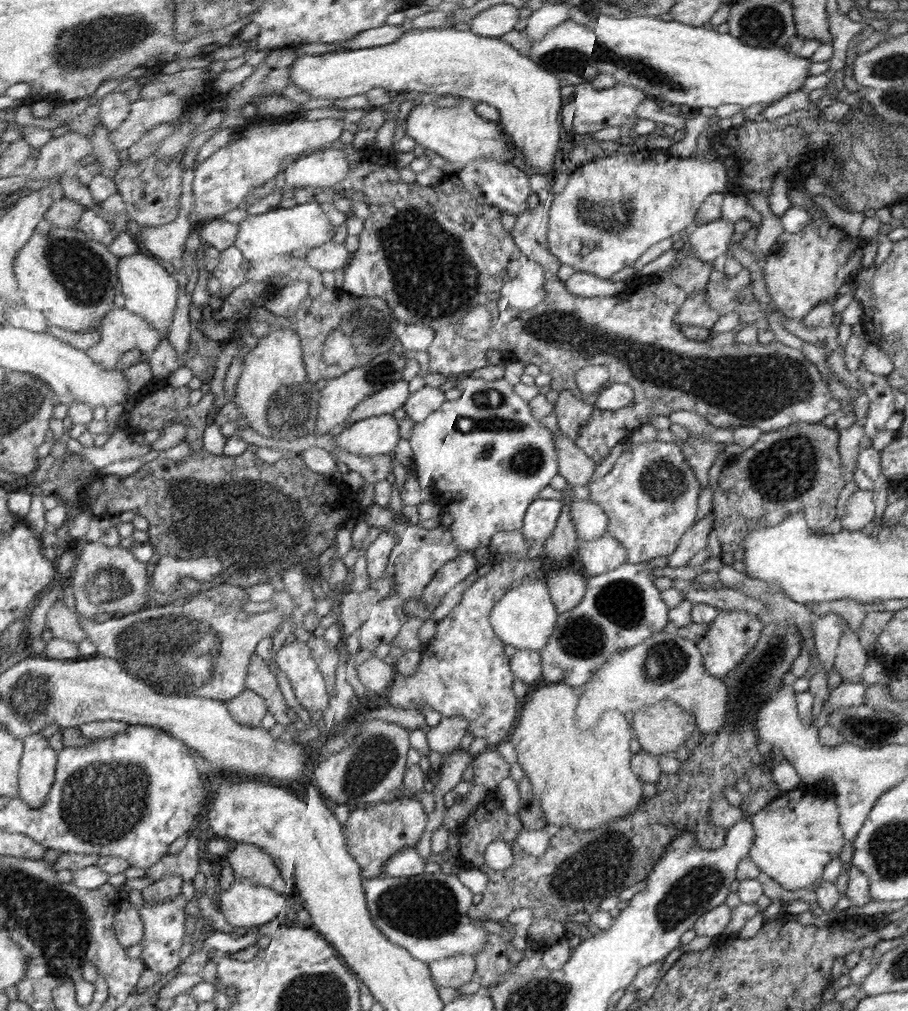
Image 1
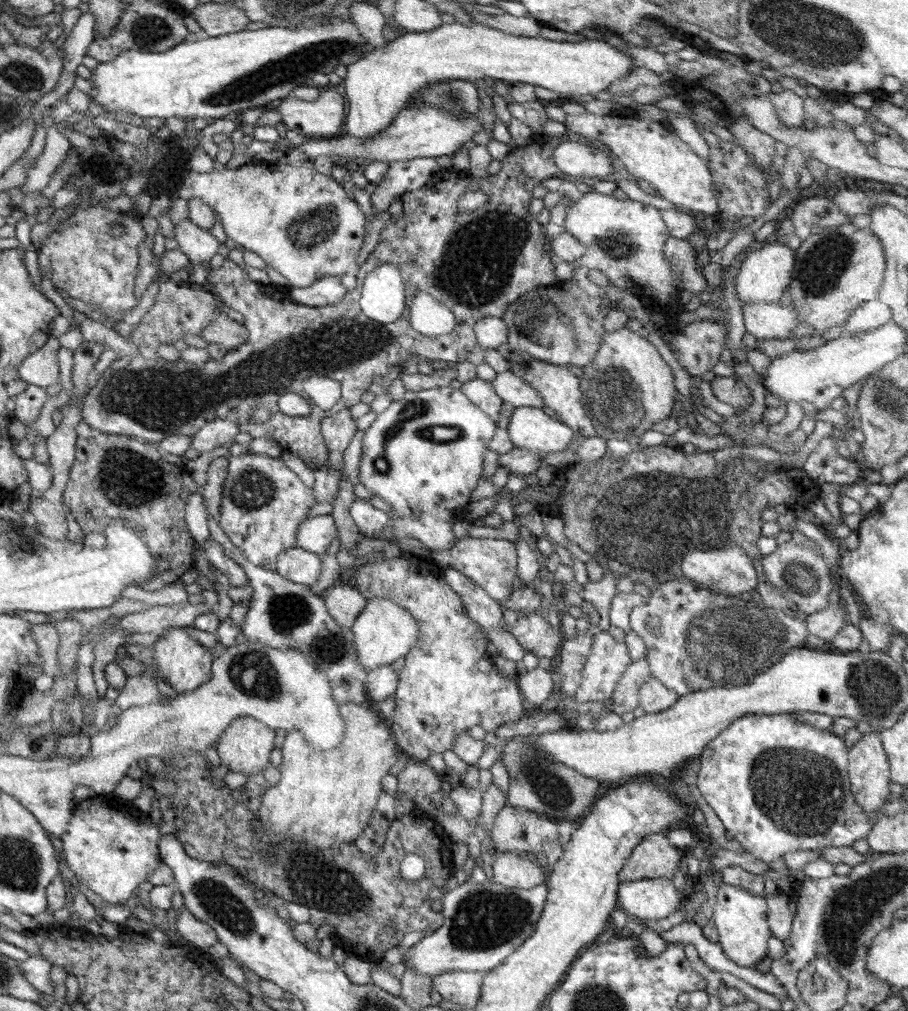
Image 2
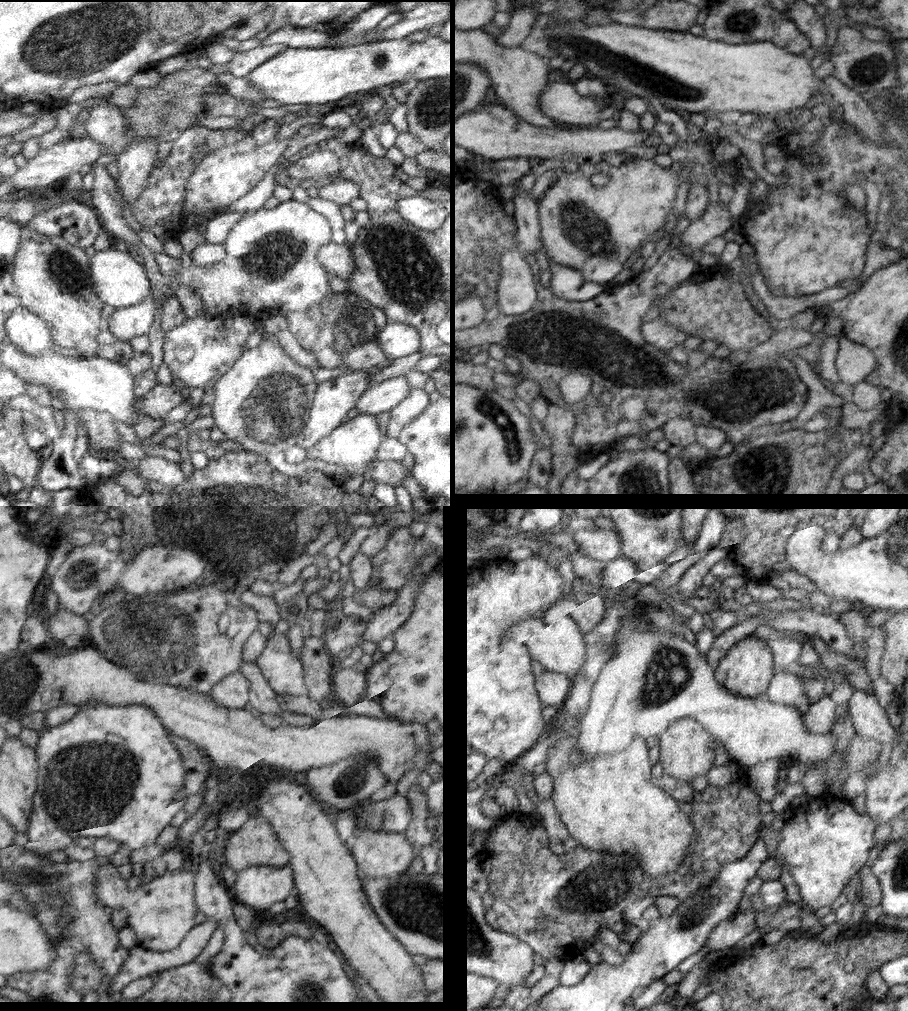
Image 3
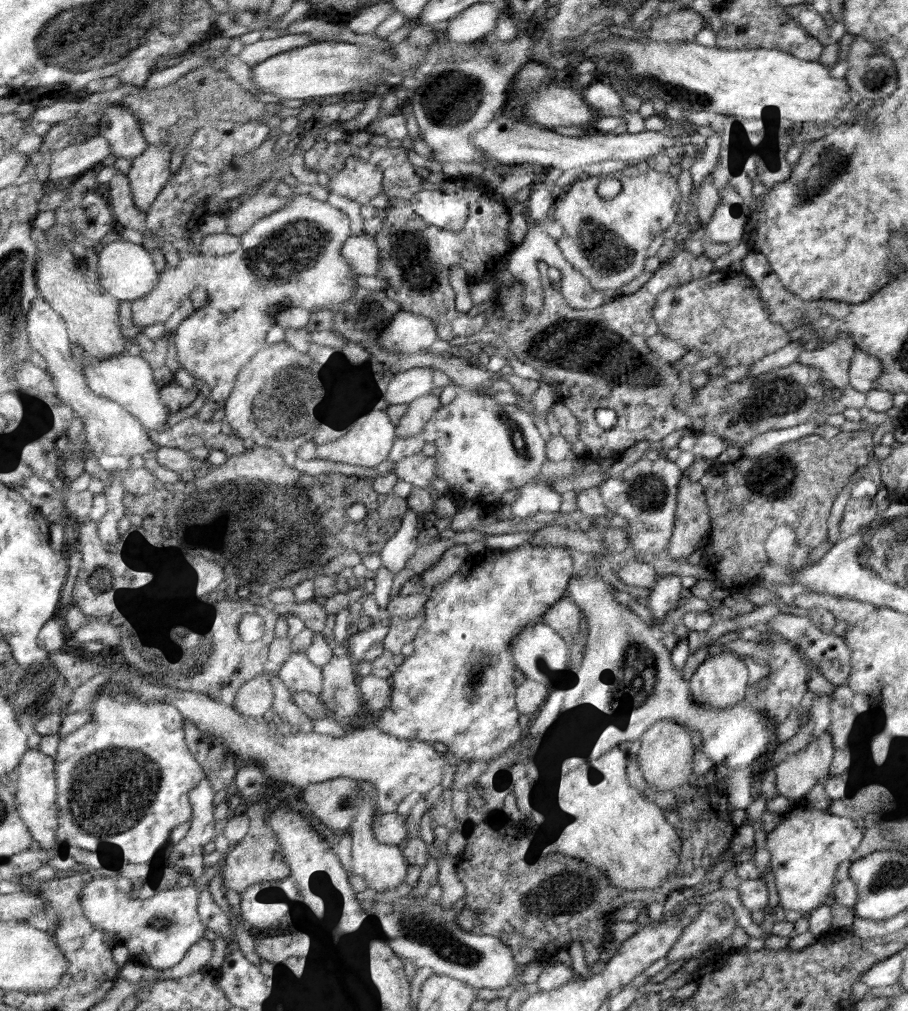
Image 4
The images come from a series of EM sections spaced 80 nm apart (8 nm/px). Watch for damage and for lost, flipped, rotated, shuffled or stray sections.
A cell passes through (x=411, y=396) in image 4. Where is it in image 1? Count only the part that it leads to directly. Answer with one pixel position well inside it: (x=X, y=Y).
(x=386, y=402)

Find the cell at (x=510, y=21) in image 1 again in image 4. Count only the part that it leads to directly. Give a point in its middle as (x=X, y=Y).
(x=471, y=25)

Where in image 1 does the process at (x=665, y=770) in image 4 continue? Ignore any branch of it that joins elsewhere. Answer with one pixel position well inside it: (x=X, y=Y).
(x=662, y=728)

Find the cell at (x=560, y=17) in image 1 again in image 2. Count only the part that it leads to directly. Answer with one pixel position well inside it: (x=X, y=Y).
(x=371, y=25)

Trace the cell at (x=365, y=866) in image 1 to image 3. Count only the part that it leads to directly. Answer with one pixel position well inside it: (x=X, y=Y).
(x=395, y=816)

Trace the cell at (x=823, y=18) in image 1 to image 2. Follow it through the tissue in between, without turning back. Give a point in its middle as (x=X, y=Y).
(x=106, y=10)

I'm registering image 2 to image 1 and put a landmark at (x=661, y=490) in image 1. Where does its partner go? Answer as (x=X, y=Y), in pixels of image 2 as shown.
(x=249, y=499)

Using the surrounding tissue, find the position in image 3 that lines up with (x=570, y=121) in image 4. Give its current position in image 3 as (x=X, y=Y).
(x=559, y=114)

